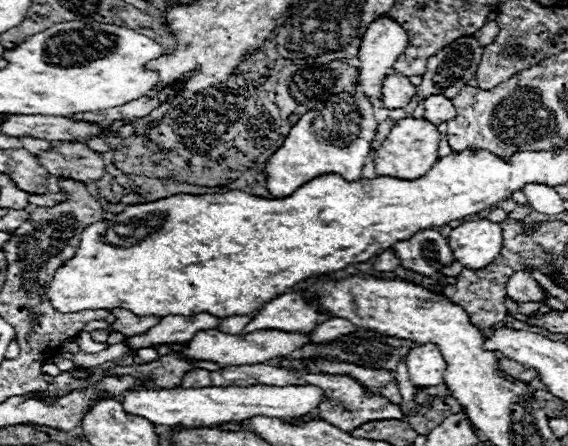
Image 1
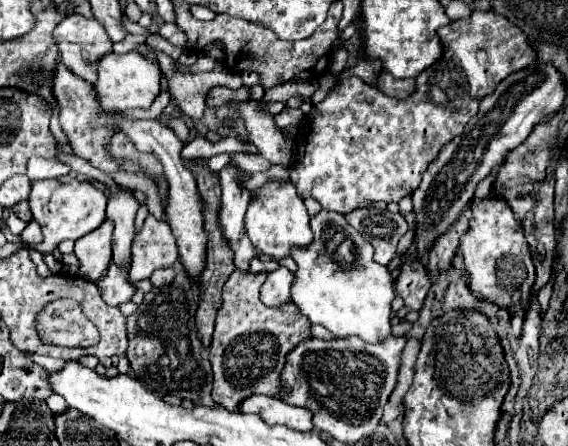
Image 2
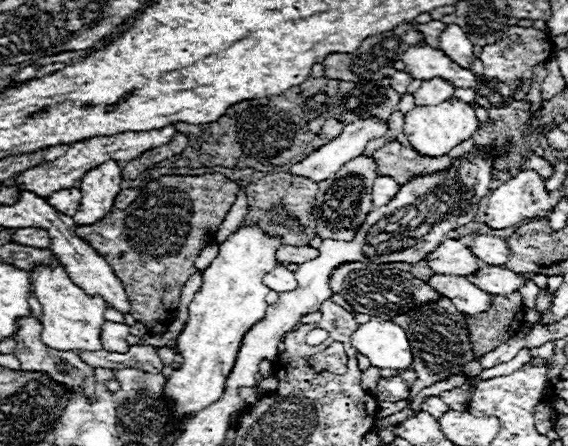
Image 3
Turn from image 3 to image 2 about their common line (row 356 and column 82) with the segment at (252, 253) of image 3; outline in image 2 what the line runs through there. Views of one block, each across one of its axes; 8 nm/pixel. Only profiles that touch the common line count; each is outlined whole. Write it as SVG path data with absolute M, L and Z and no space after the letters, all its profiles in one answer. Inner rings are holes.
M62 176L54 180L36 180L28 196L30 212L42 228L44 240L34 246L40 254L52 254L62 240L78 240L88 232L96 230L106 218L106 194L92 182L80 182L72 176Z

